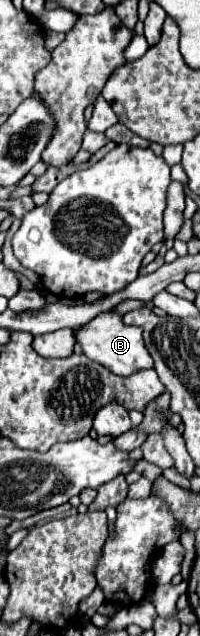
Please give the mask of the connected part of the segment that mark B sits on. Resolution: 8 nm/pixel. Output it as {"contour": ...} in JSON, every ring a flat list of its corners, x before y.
{"contour":[[104,311,98,313,92,321,88,321,82,327,74,329,76,341,80,343,84,355,100,365,104,365,106,369,110,369,116,375,130,375,138,369,148,369,152,367,152,357,144,347,142,341,142,329,140,327,132,327,132,325,124,325,122,317,116,311]]}

